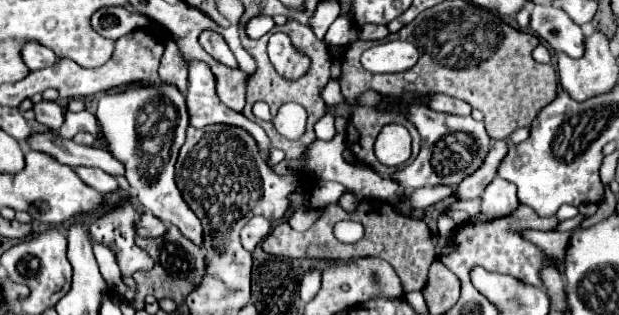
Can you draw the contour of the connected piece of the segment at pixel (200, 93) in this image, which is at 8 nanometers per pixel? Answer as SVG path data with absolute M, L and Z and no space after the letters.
M189 66L189 90L187 90L187 106L189 106L189 124L193 128L205 128L211 124L227 124L227 126L239 126L247 130L261 154L267 158L269 154L269 142L265 140L265 130L257 124L245 118L241 112L229 110L215 94L215 82L209 66Z

